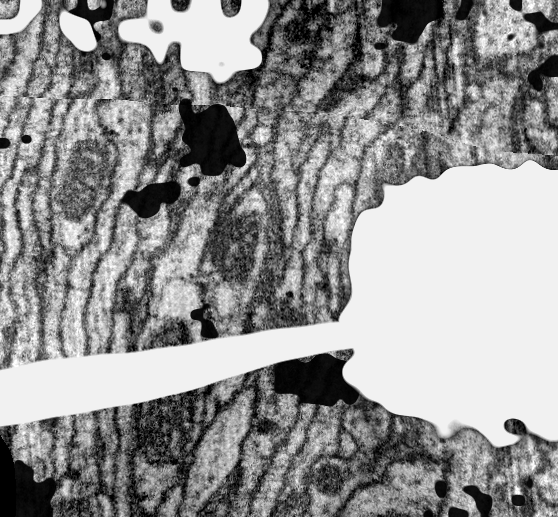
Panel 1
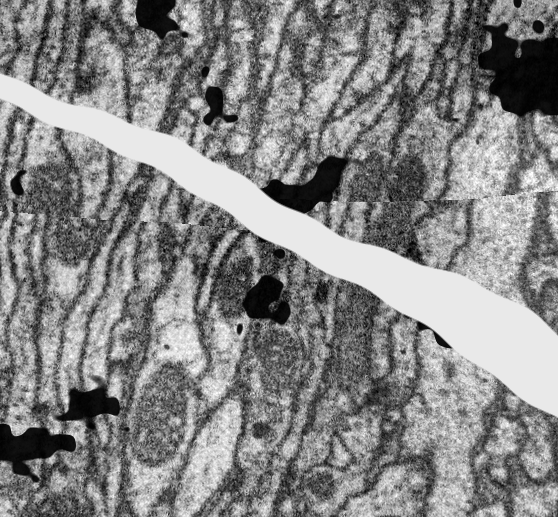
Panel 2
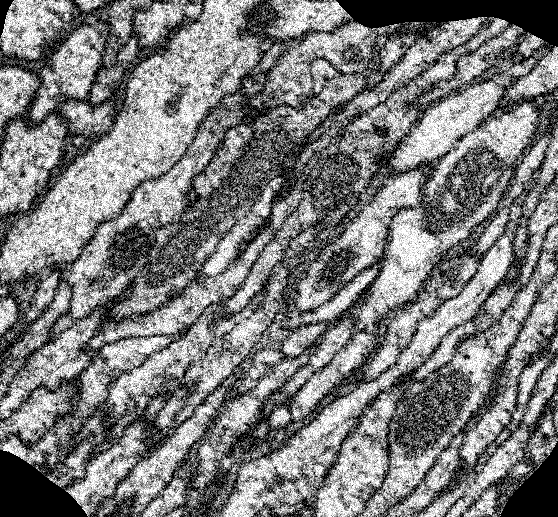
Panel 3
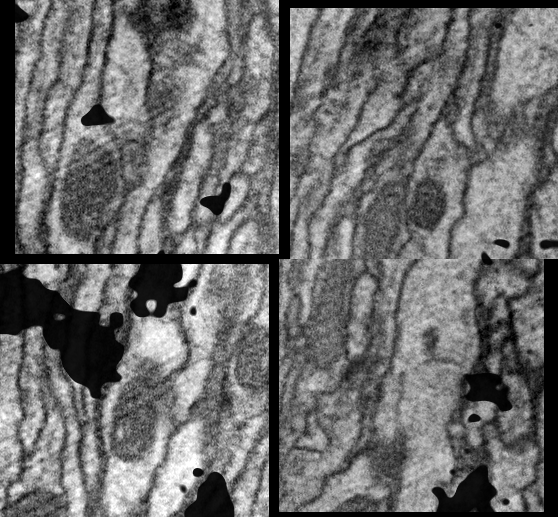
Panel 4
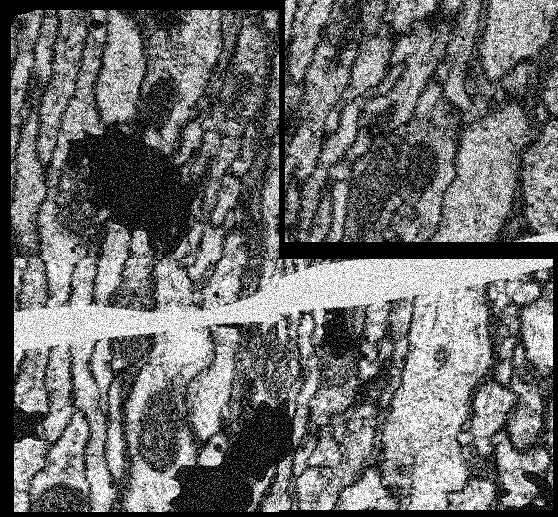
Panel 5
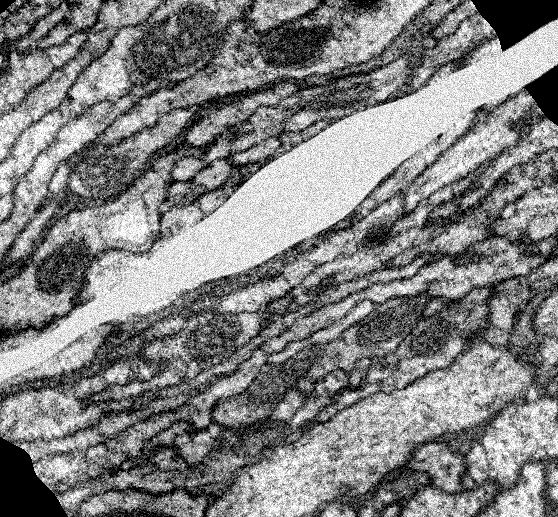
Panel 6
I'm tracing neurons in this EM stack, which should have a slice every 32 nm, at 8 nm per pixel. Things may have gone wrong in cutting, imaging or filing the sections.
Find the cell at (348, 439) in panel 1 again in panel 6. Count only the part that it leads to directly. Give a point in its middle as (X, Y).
(197, 447)

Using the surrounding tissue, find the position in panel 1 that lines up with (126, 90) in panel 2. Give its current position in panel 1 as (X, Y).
(118, 90)

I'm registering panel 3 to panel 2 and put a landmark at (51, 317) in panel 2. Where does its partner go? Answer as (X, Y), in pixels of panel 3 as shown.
(504, 334)

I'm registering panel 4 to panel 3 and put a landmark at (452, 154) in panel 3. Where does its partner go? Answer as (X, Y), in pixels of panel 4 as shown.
(165, 437)

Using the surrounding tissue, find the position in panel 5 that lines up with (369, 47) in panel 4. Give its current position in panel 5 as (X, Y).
(361, 3)

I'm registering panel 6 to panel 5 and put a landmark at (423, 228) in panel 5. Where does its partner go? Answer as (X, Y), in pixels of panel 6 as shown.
(389, 382)

